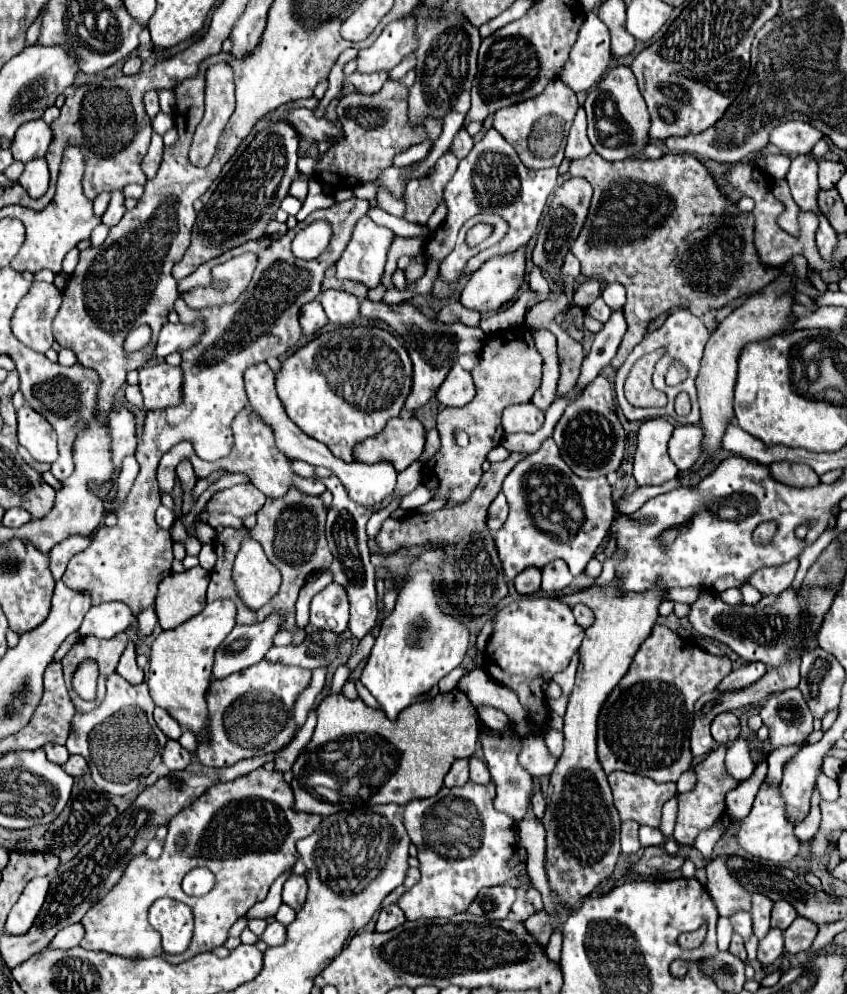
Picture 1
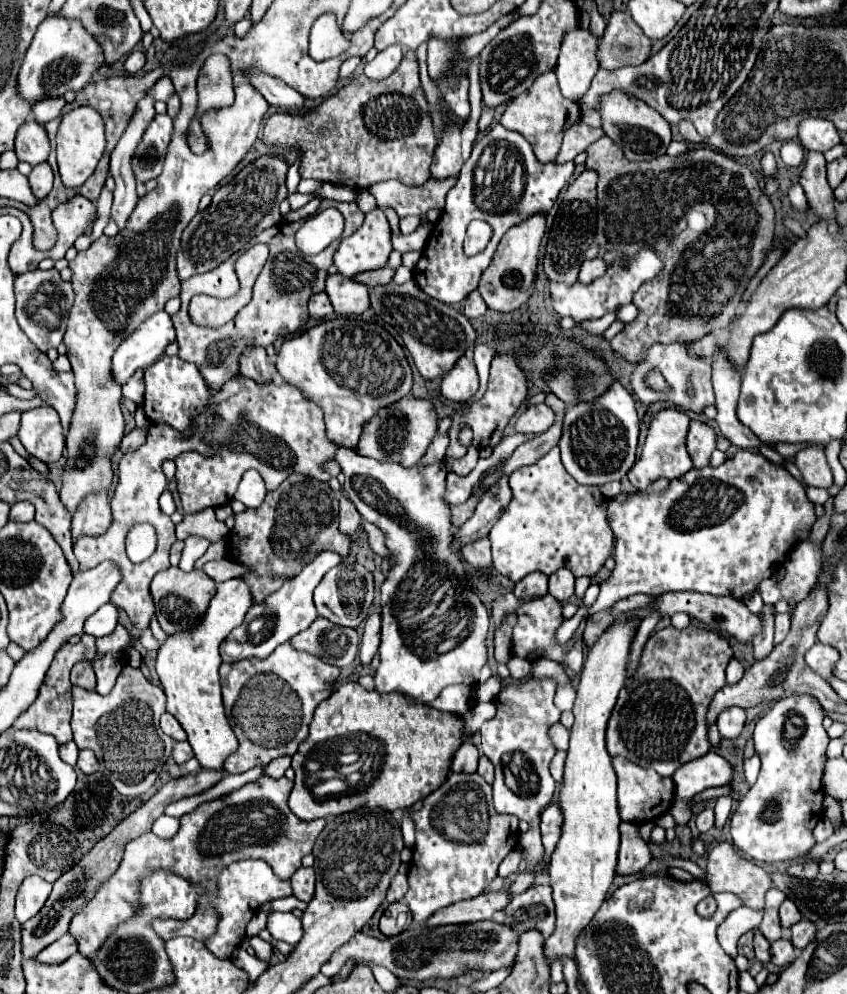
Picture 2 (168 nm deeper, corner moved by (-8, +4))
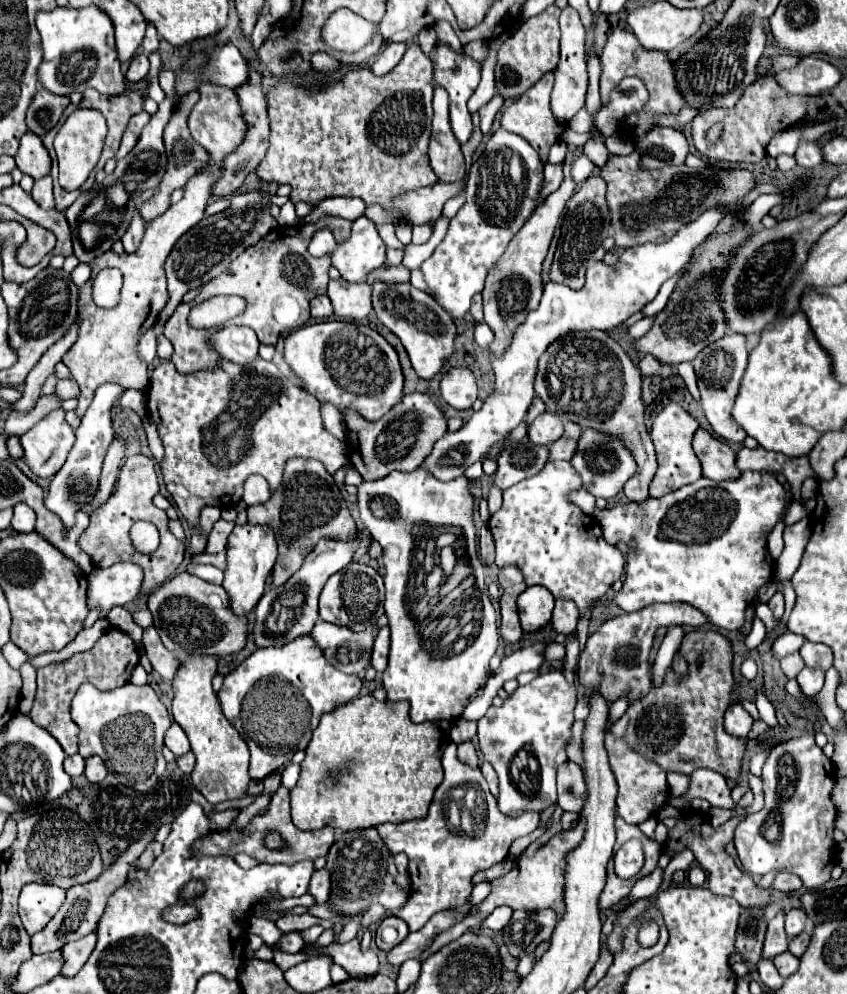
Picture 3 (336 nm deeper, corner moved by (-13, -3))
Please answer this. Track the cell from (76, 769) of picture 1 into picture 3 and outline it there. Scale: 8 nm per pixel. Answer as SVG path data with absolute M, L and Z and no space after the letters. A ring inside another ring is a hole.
M90 756L86 760L86 770L84 770L84 776L90 780L90 782L102 782L106 778L108 770L106 770L106 764L100 756Z

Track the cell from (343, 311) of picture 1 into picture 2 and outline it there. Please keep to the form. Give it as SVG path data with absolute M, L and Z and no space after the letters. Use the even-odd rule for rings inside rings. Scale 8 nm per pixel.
M341 273L327 277L325 293L331 299L335 315L361 315L369 309L369 293L363 283L357 283Z

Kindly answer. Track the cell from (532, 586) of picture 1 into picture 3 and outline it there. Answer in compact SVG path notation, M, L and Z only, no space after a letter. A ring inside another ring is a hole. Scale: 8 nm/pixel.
M528 586L518 600L518 612L524 632L538 632L542 630L552 616L554 610L554 596L540 586Z

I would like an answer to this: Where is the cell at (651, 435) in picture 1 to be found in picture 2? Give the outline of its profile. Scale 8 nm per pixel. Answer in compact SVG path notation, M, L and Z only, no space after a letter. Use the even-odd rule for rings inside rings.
M663 409L653 417L641 457L629 471L629 481L637 489L645 489L649 483L653 483L659 477L667 477L667 479L683 477L693 467L689 453L685 449L685 435L687 435L689 423L691 423L691 419L683 411L677 411L677 409Z

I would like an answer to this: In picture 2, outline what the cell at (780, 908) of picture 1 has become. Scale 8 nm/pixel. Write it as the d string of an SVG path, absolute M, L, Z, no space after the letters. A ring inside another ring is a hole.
M785 899L781 903L781 927L791 927L797 921L801 921L801 913L795 907L795 903L791 899Z

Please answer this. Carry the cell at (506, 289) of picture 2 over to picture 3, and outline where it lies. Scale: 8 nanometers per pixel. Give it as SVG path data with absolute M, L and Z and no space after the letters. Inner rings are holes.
M568 148L566 158L564 158L564 180L562 180L560 188L552 196L548 196L548 200L544 204L540 204L536 208L536 212L532 212L532 216L528 218L528 224L524 224L524 228L520 228L520 232L512 238L512 244L508 244L506 252L498 258L498 262L490 268L488 276L486 276L486 284L482 290L484 322L494 332L494 342L490 344L490 352L494 356L502 356L506 352L506 348L512 342L514 330L526 320L526 314L530 310L536 310L540 304L540 298L542 298L542 262L546 258L554 228L558 224L558 218L560 218L568 198L576 190L576 182L570 174L572 162L574 162L574 154L572 154L572 148Z

